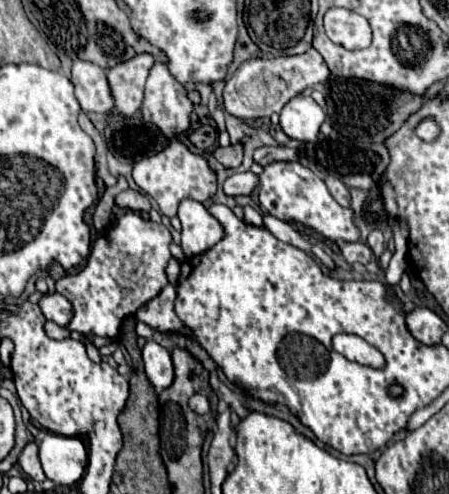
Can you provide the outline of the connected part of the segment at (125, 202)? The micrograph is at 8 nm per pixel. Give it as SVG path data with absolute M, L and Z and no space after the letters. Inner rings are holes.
M131 188L119 192L115 196L115 204L123 206L123 208L131 208L131 210L145 210L145 212L149 212L149 208L151 208L149 198L143 192L137 192L137 190L131 190Z

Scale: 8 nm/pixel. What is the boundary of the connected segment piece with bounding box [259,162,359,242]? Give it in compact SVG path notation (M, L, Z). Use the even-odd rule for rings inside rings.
M301 162L267 164L259 176L259 204L271 216L275 216L279 220L287 220L287 222L295 220L303 226L309 226L331 242L339 242L339 240L357 242L359 240L359 230L353 224L351 208L339 206L337 200L329 194L325 182L319 176L315 176Z

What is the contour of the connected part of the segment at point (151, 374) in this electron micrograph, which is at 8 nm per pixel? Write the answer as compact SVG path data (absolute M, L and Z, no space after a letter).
M149 340L143 348L143 362L145 362L147 378L155 386L157 392L161 392L173 384L173 378L175 378L173 358L163 346Z

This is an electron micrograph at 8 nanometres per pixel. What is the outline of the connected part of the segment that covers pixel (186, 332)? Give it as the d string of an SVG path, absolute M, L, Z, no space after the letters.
M169 284L169 286L165 286L165 290L161 290L161 294L157 298L147 302L135 316L139 322L145 322L153 330L195 338L195 334L177 318L175 310L173 310L173 302L175 302L175 286Z

